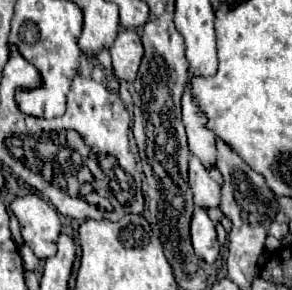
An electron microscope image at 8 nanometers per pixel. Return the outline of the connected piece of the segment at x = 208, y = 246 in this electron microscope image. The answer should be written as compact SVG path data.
M194 208L192 224L190 224L190 234L192 234L192 244L196 254L208 262L214 264L216 258L220 256L220 242L216 240L216 226L208 218L204 208Z

